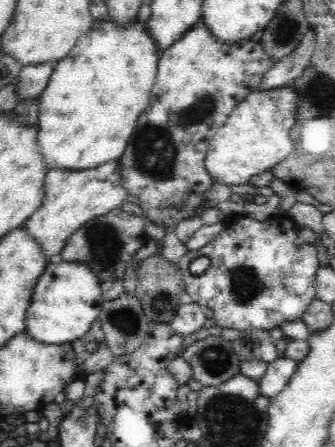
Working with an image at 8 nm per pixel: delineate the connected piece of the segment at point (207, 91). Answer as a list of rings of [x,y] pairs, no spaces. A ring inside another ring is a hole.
[[[204,20],[180,37],[176,43],[161,52],[158,73],[150,91],[148,108],[140,114],[135,130],[120,157],[124,189],[136,195],[149,219],[175,228],[185,217],[200,214],[204,209],[202,193],[212,187],[214,178],[207,171],[205,157],[212,137],[224,125],[229,114],[240,101],[260,90],[264,75],[275,64],[260,41],[242,39],[225,43],[211,34]]]

